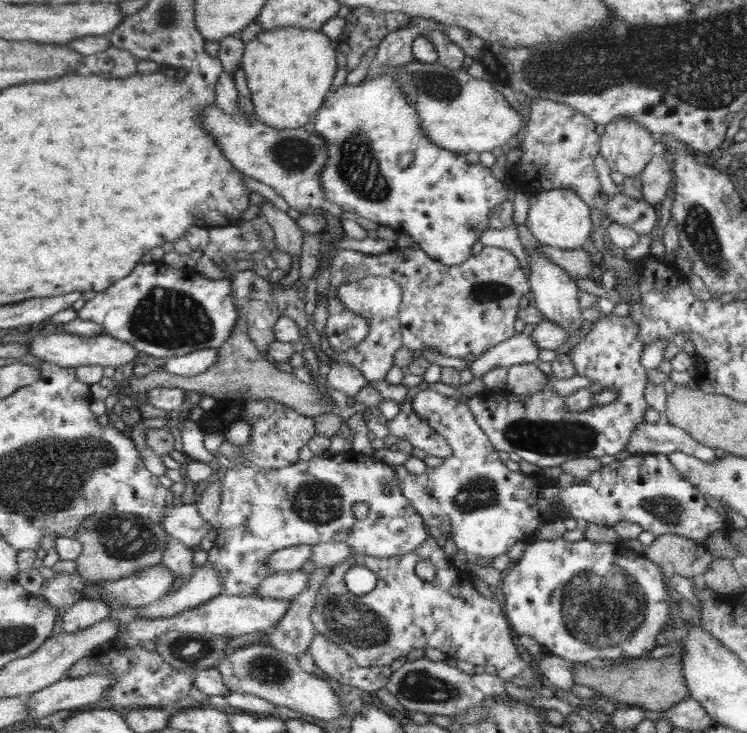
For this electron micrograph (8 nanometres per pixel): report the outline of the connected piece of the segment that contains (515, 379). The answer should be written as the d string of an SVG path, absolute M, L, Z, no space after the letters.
M519 363L509 367L506 390L517 397L536 395L549 384L550 376L536 363Z

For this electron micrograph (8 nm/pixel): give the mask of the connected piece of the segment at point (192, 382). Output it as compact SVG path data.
M241 313L237 321L238 324L228 343L217 349L219 350L219 360L207 372L197 374L197 376L183 376L175 375L167 370L151 370L144 376L131 375L132 392L147 393L149 390L163 386L202 392L213 397L216 401L227 398L235 401L242 396L241 392L245 390L246 396L251 401L273 400L313 418L321 414L333 413L333 410L337 409L334 403L321 399L320 392L315 391L313 385L303 382L293 372L285 372L280 367L275 368L271 358L259 351L248 336L247 318Z

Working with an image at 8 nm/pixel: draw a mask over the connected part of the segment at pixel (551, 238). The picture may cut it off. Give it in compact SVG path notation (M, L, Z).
M555 188L533 195L527 226L542 244L565 250L579 249L587 238L591 238L589 234L593 228L589 220L588 205L577 196L576 192L564 188Z

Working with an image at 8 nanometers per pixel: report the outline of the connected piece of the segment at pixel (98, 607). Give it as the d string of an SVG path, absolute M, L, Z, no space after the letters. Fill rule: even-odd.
M83 598L61 613L59 628L60 630L75 633L104 621L111 614L112 610L109 603Z

